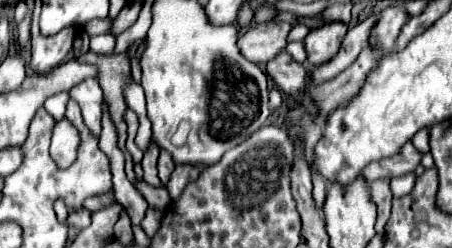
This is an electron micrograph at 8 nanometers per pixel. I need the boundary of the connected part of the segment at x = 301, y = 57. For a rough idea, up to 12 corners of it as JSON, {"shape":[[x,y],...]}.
{"shape":[[293,41],[285,49],[295,61],[305,63],[303,41]]}

